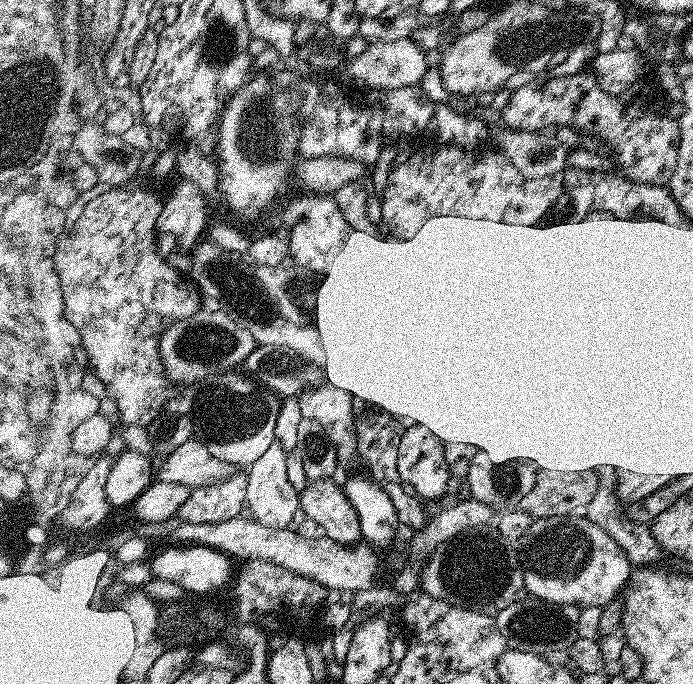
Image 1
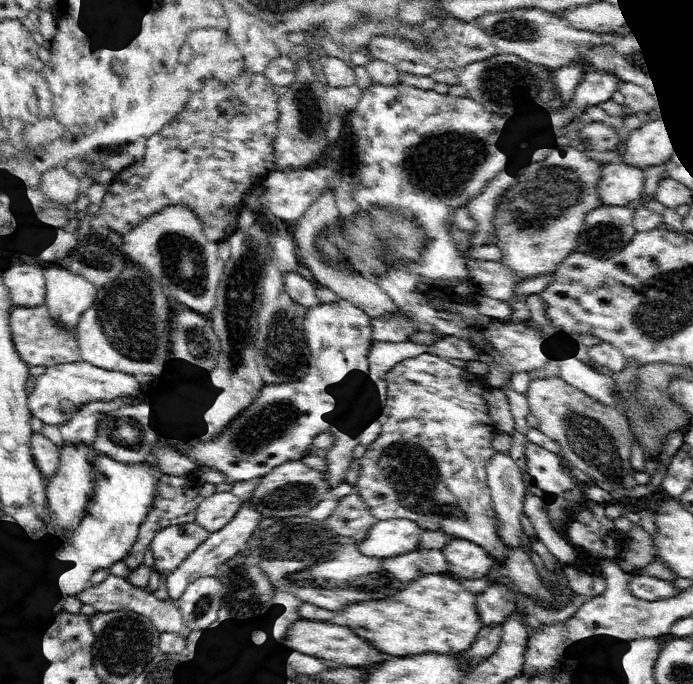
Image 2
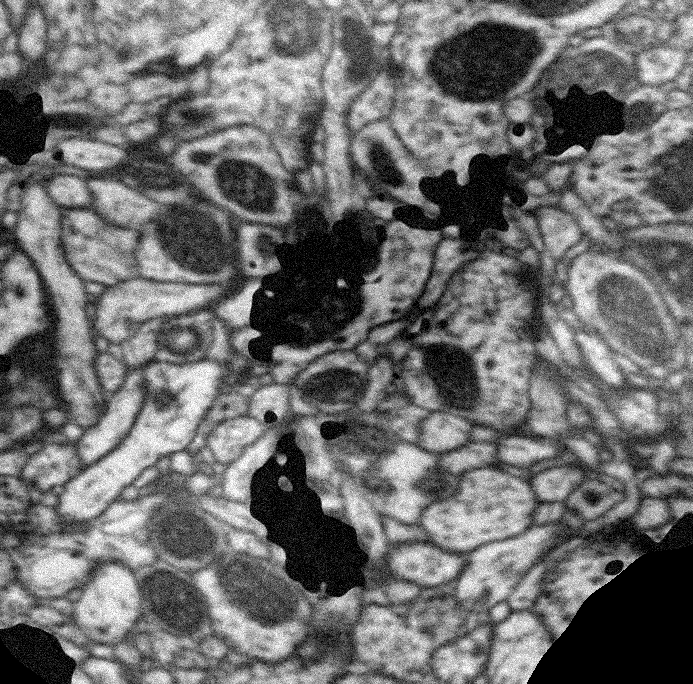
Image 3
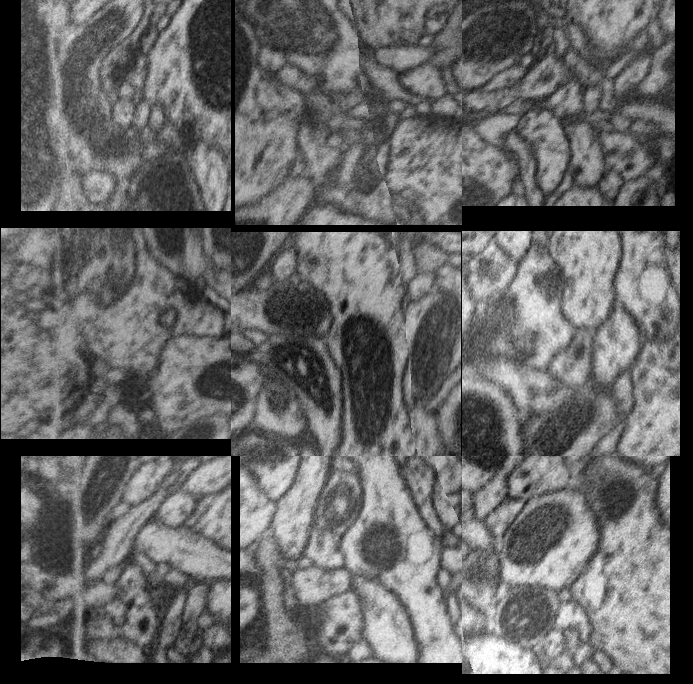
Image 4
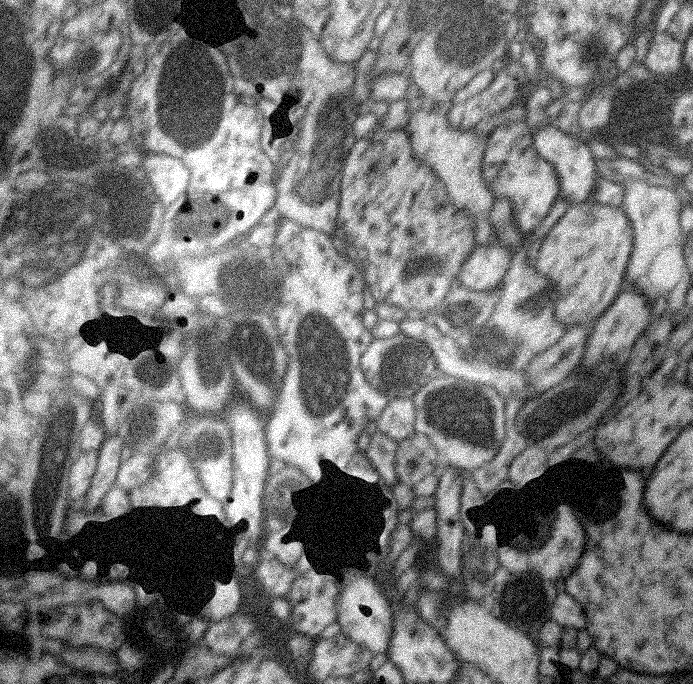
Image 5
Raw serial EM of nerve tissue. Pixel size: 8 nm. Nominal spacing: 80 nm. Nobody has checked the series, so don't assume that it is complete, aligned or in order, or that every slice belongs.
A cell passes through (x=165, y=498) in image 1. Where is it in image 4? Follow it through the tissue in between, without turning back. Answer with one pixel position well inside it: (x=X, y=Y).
(x=179, y=509)

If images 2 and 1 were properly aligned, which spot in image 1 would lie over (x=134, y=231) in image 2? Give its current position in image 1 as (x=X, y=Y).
(x=158, y=380)

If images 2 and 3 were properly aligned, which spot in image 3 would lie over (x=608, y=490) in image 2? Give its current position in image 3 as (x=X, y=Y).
(x=658, y=374)

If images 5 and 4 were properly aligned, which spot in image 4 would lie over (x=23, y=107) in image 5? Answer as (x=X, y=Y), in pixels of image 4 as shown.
(x=47, y=85)

